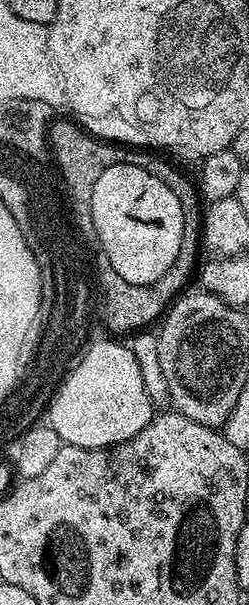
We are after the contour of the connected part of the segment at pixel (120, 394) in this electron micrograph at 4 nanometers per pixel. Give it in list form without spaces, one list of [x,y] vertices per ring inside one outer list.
[[[102,340],[99,344],[91,343],[86,351],[82,354],[82,359],[78,361],[77,366],[72,370],[72,378],[69,382],[65,383],[65,389],[60,390],[60,394],[55,396],[50,401],[48,409],[48,423],[52,430],[56,430],[56,434],[62,439],[63,444],[71,444],[72,446],[84,446],[85,448],[111,448],[113,444],[122,444],[125,440],[131,440],[136,434],[140,434],[140,430],[144,430],[144,426],[148,426],[150,421],[156,415],[156,404],[153,402],[145,389],[144,380],[141,378],[140,366],[137,364],[131,352],[131,349],[124,343],[117,344],[114,340]]]

